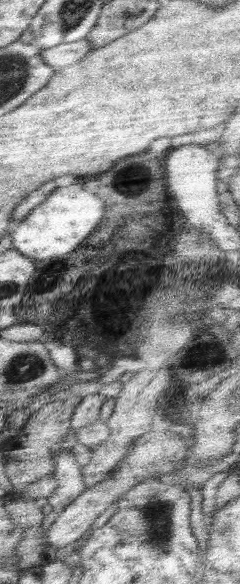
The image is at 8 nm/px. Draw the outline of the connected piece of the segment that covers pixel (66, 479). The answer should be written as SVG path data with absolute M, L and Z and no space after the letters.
M54 449L52 457L56 459L55 491L47 498L47 504L54 511L62 512L85 491L81 469L74 462L72 449Z

